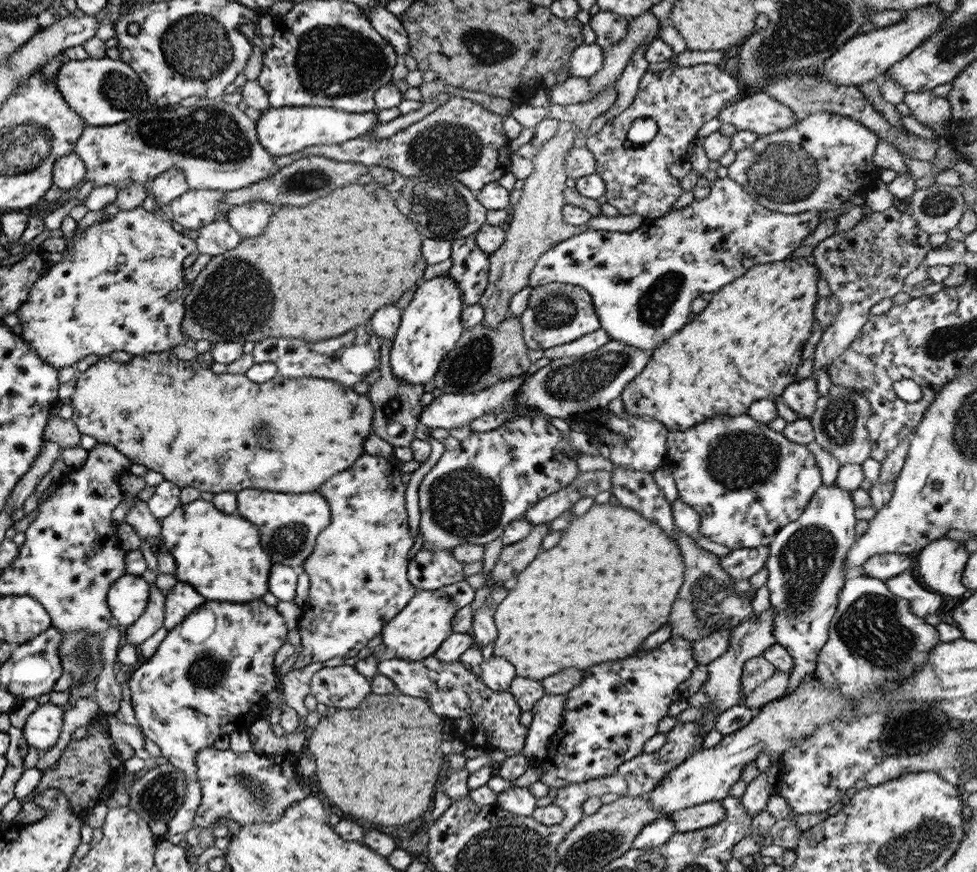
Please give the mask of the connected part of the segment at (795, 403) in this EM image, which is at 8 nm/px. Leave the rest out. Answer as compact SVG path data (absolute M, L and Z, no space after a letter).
M810 375L787 386L780 398L786 401L790 409L798 413L800 418L810 418L816 410L816 403L819 399L816 385L816 379Z

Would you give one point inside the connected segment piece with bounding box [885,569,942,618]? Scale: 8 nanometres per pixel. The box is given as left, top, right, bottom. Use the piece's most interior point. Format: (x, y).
(923, 601)

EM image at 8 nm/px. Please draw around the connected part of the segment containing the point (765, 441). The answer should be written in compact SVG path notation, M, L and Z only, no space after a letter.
M748 413L741 415L714 415L711 419L706 419L701 424L692 426L687 430L676 430L669 432L667 436L667 456L664 463L672 472L678 489L678 498L691 506L700 516L700 532L704 538L710 542L717 542L721 546L731 548L731 550L740 550L741 548L769 546L775 539L776 533L787 524L798 520L798 517L804 512L804 509L810 503L812 496L816 494L820 485L822 485L822 472L815 456L810 453L807 445L801 445L791 440L780 432L775 432L769 428L766 423L760 423L754 420Z

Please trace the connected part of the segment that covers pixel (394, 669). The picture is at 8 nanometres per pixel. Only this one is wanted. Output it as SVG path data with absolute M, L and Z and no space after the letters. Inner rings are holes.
M390 655L379 662L378 672L392 680L405 696L426 700L438 716L446 716L452 720L456 727L456 739L461 740L467 748L483 748L484 751L502 750L511 756L522 755L528 727L520 723L520 716L523 713L520 705L509 690L491 690L481 682L481 675L468 671L462 662L441 662L435 656L420 661L406 661Z

